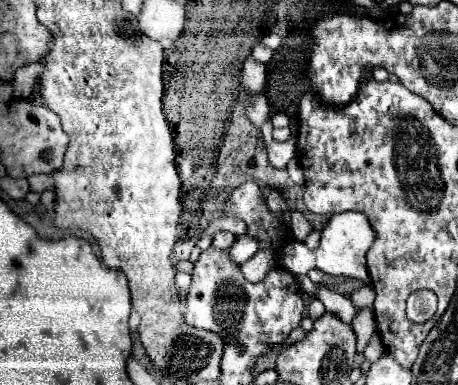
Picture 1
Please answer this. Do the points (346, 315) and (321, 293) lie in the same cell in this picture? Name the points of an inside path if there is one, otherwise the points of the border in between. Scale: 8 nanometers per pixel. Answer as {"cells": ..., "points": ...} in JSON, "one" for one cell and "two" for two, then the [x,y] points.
{"cells":"one","points":[[337,300]]}

